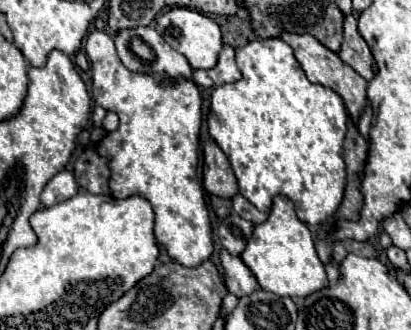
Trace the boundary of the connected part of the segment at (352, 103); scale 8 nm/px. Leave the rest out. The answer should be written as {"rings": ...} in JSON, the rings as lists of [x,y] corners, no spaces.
{"rings":[[[283,30],[283,32],[281,32],[281,40],[287,42],[287,44],[293,48],[293,54],[295,54],[297,62],[301,64],[303,72],[307,74],[307,78],[309,78],[311,82],[319,82],[319,84],[323,84],[323,86],[333,88],[333,90],[343,98],[345,108],[349,110],[349,114],[357,120],[359,114],[363,112],[365,104],[367,104],[367,94],[365,94],[367,82],[365,82],[351,66],[347,66],[345,62],[341,62],[335,52],[327,50],[317,38],[313,38],[313,36],[309,36],[309,34],[291,34],[291,32]]]}

